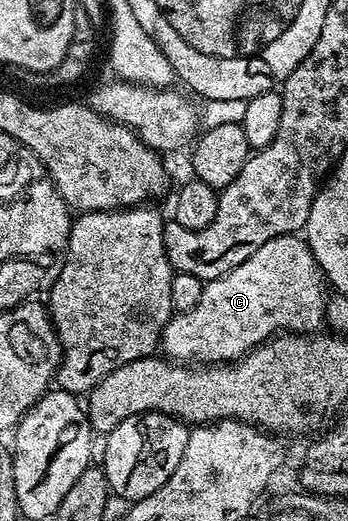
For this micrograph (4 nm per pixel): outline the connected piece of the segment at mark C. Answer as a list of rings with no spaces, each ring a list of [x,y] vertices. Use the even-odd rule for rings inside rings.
[[[292,235],[269,239],[265,247],[257,247],[245,263],[233,267],[225,275],[206,282],[201,291],[201,303],[184,313],[175,313],[163,328],[161,353],[175,363],[198,363],[200,366],[234,363],[247,356],[257,345],[270,341],[273,335],[286,331],[291,335],[311,335],[325,321],[325,278],[313,251],[302,236]]]

